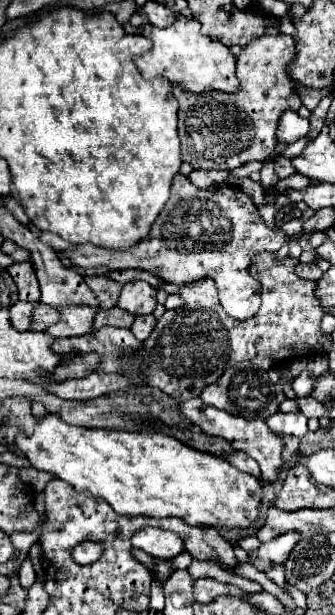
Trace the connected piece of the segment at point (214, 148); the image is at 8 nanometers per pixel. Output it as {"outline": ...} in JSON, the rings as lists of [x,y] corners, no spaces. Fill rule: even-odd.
{"outline":[[[264,35],[258,43],[242,49],[238,55],[238,79],[242,91],[220,93],[210,91],[190,95],[174,87],[172,93],[180,103],[178,109],[178,135],[182,161],[194,169],[236,169],[250,161],[266,161],[276,147],[276,127],[284,111],[302,107],[298,87],[300,83],[290,77],[288,67],[294,61],[296,47],[290,35]],[[232,131],[232,139],[230,139]],[[232,145],[232,147],[230,147]]]}

